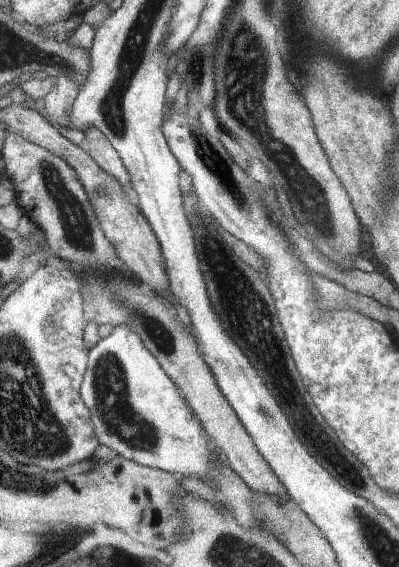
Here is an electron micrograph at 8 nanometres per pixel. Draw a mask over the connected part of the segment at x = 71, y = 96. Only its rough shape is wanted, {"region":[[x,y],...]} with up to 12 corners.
{"region":[[59,76],[41,114],[53,127],[70,127],[77,85]]}

